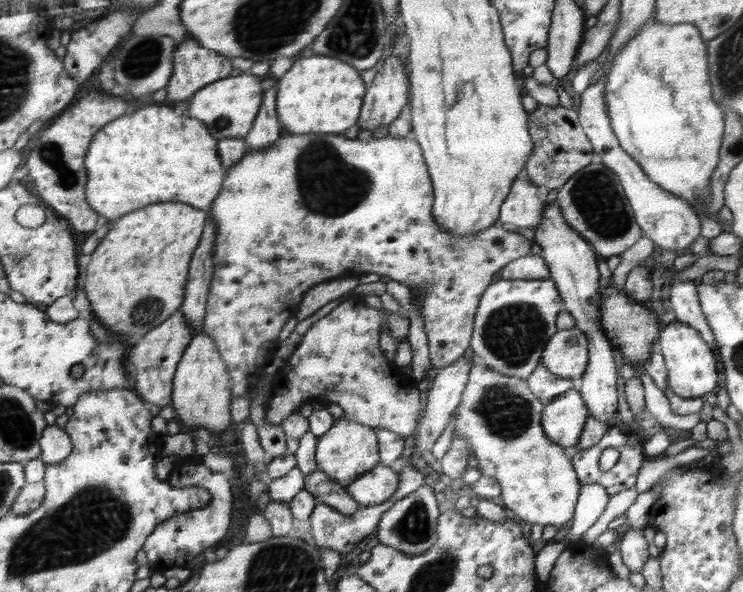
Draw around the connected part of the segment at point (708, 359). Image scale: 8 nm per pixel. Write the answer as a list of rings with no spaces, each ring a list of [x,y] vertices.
[[[674,321],[665,326],[664,331],[657,338],[657,353],[661,354],[666,366],[666,382],[672,392],[682,398],[696,398],[710,392],[718,384],[716,372],[716,358],[714,352],[706,346],[700,334],[687,323]]]

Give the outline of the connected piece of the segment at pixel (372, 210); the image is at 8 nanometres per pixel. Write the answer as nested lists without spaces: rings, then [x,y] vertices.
[[[292,134],[292,136],[280,137],[274,144],[270,144],[262,150],[253,150],[246,153],[233,167],[228,169],[227,178],[219,196],[211,205],[211,221],[215,222],[218,236],[215,238],[214,265],[215,274],[211,278],[210,296],[207,300],[206,317],[204,318],[203,328],[208,337],[215,340],[216,348],[222,357],[222,361],[228,369],[228,376],[234,382],[232,386],[232,396],[248,396],[252,390],[262,380],[264,369],[272,361],[279,348],[279,334],[282,327],[296,316],[299,310],[302,297],[306,295],[317,284],[335,279],[347,279],[351,276],[361,277],[367,273],[376,273],[380,276],[389,276],[392,280],[397,280],[409,287],[416,287],[422,294],[421,315],[424,322],[424,331],[427,335],[429,348],[430,364],[438,370],[447,368],[460,360],[460,356],[468,350],[470,336],[472,336],[472,324],[475,324],[474,314],[478,307],[478,302],[482,299],[482,294],[486,293],[488,286],[492,282],[492,274],[498,272],[500,268],[506,268],[508,264],[517,258],[530,254],[532,244],[524,236],[520,236],[515,231],[508,232],[508,227],[500,228],[491,226],[486,230],[476,234],[463,234],[455,236],[434,220],[432,216],[432,205],[434,202],[433,184],[430,171],[427,169],[426,159],[423,157],[422,147],[412,136],[407,135],[404,138],[386,135],[384,138],[368,136],[358,140],[348,140],[338,134]]]

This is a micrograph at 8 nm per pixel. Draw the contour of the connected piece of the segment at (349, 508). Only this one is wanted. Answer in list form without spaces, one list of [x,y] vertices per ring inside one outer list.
[[[317,468],[304,478],[304,488],[316,497],[318,504],[327,503],[344,514],[354,514],[359,509],[360,504],[350,496],[347,489],[320,469]]]

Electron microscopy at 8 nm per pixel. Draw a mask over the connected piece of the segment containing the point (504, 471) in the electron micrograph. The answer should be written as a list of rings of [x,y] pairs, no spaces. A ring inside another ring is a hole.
[[[478,363],[470,369],[467,386],[461,397],[458,408],[454,409],[450,418],[454,426],[452,430],[475,448],[473,456],[479,460],[477,468],[481,476],[498,481],[501,488],[501,504],[512,510],[515,516],[533,525],[552,524],[562,528],[562,524],[566,524],[572,518],[572,514],[575,514],[574,506],[578,504],[582,484],[575,473],[570,452],[552,442],[552,439],[544,434],[543,426],[540,426],[540,416],[543,416],[542,408],[545,403],[532,392],[529,384],[522,378],[500,374]]]

